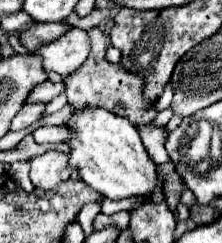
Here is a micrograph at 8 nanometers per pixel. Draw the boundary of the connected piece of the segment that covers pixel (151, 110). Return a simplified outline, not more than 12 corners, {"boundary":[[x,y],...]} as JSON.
{"boundary":[[87,32],[91,54],[65,94],[77,110],[105,108],[137,126],[157,106],[143,76],[105,60],[107,36]]}

